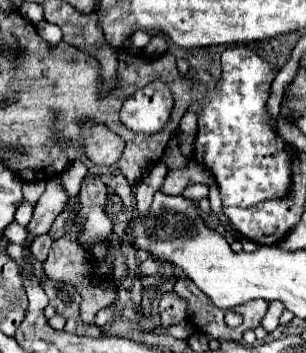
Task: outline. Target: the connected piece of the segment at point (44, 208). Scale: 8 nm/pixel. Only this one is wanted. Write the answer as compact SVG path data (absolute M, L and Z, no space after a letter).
M54 176L46 182L46 192L42 194L42 198L38 200L38 204L34 206L34 214L32 220L26 226L28 232L28 244L24 246L24 258L30 258L30 244L34 242L34 238L46 234L52 226L52 222L56 220L56 216L62 212L64 204L66 204L68 192L62 186L60 176Z

